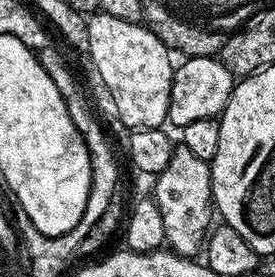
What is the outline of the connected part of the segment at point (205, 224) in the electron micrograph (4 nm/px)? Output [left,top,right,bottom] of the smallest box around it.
[151,148,215,258]

